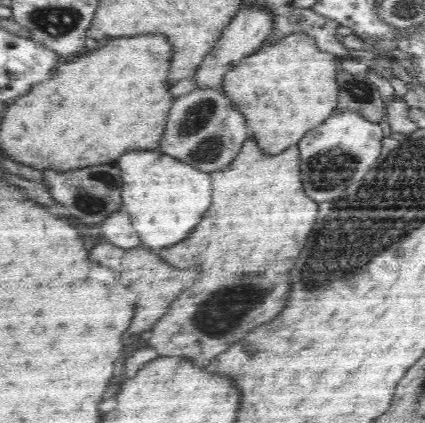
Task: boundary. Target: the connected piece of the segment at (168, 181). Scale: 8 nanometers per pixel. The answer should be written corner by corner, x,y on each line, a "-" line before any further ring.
157,149
123,153
114,164
121,170
123,209
129,214
132,226
139,233
141,241
151,249
164,249
183,241
195,229
195,225
201,221
201,217
211,205
210,175
179,161
178,158
160,153

